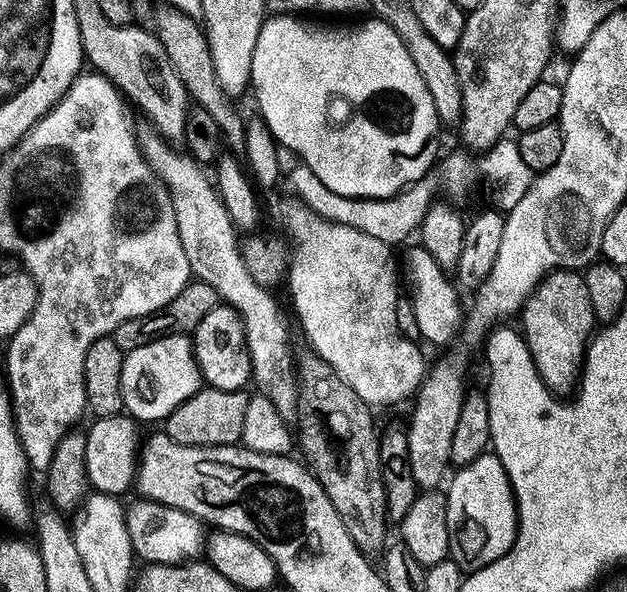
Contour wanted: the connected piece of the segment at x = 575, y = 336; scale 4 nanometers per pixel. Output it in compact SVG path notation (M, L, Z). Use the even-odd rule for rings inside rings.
M570 268L548 272L523 303L522 316L521 340L527 345L544 386L553 394L574 393L583 371L583 360L587 357L587 345L597 328L583 272Z

